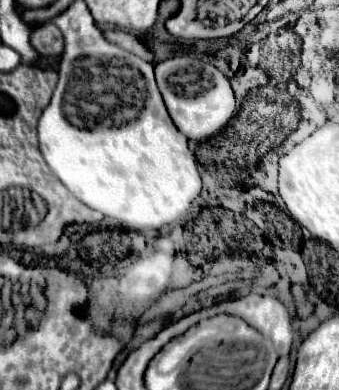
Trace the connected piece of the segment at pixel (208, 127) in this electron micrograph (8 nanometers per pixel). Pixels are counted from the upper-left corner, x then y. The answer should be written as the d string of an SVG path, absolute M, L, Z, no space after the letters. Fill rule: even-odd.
M173 57L157 63L155 81L173 123L187 139L199 141L217 133L239 111L229 79L213 65L197 61L193 57Z

